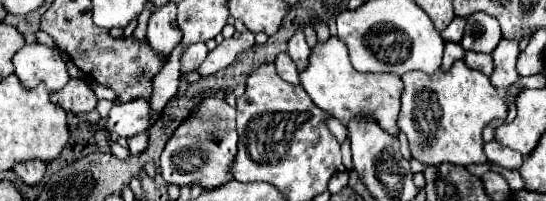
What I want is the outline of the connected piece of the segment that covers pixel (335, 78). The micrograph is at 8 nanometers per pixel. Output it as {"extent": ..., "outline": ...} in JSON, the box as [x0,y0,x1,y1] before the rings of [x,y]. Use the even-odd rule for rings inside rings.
{"extent":[298,36,402,134],"outline":[[[330,36],[326,42],[318,42],[312,52],[308,66],[298,72],[300,86],[306,90],[306,94],[312,98],[312,102],[328,110],[334,118],[338,118],[342,124],[348,124],[350,118],[354,118],[358,112],[366,112],[374,116],[380,126],[390,132],[398,134],[396,118],[400,112],[400,92],[402,92],[402,80],[394,74],[372,74],[372,72],[356,72],[348,58],[348,48],[342,40],[336,36]]]}

